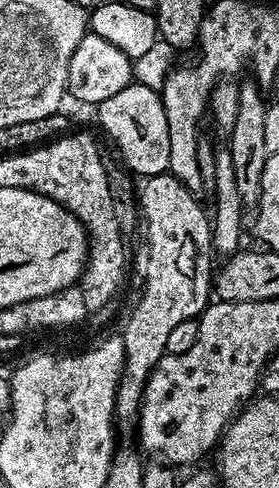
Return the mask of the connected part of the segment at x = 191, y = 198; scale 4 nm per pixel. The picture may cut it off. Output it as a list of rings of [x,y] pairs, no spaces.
[[[169,172],[161,173],[155,177],[145,178],[144,184],[140,189],[140,217],[146,220],[146,286],[142,289],[142,298],[138,301],[138,306],[130,313],[130,318],[126,321],[126,326],[120,330],[120,336],[122,339],[122,355],[124,358],[124,364],[122,367],[122,377],[118,380],[118,390],[116,391],[116,399],[114,400],[114,415],[116,418],[116,429],[119,434],[135,432],[138,424],[138,415],[142,412],[142,396],[146,390],[146,380],[150,378],[150,372],[154,369],[154,365],[161,357],[165,357],[167,354],[166,344],[168,343],[168,335],[175,329],[179,323],[185,321],[193,321],[202,316],[202,313],[206,309],[207,305],[212,301],[212,265],[210,269],[210,257],[212,258],[212,221],[206,213],[202,210],[202,205],[198,202],[199,198],[195,194],[186,189],[184,183],[177,180],[177,178],[170,175]]]

